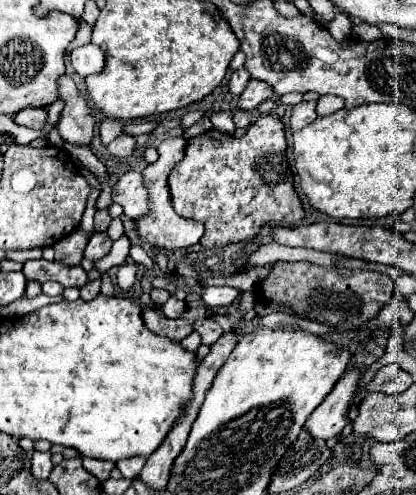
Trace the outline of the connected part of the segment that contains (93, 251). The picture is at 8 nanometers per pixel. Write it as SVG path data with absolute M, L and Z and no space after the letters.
M94 233L84 249L84 259L90 259L90 261L98 261L102 259L104 255L108 255L112 247L112 239L108 237L108 233Z

